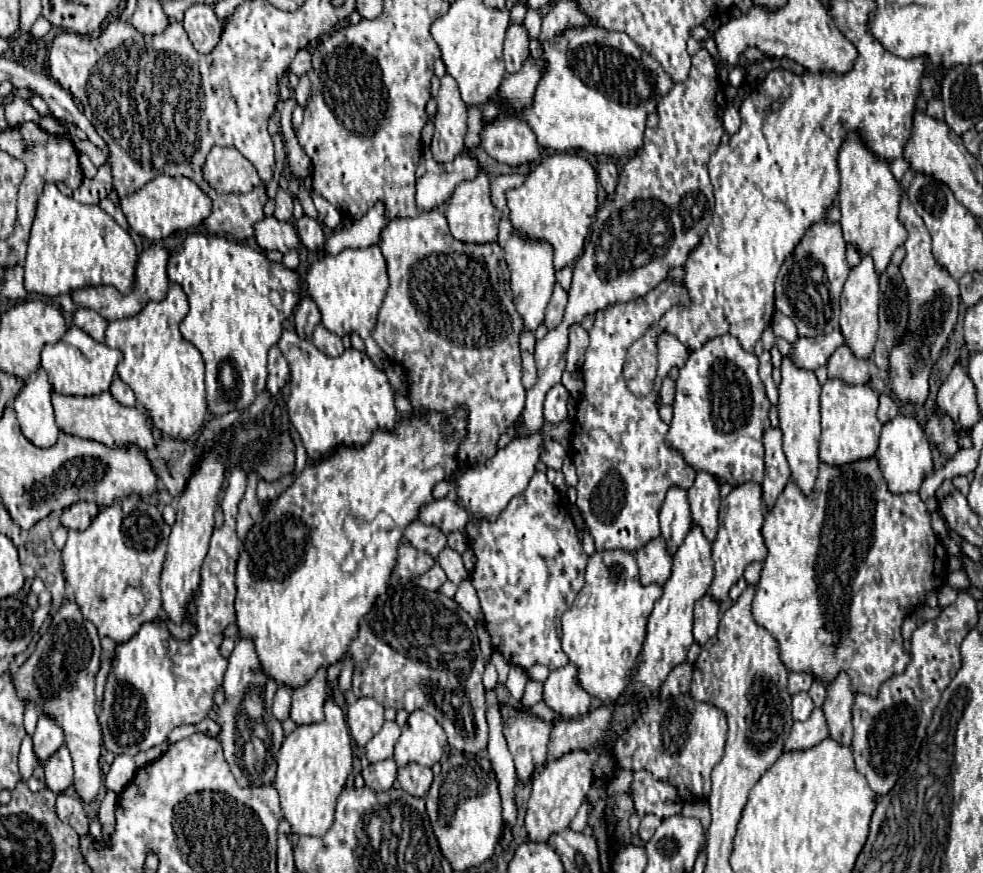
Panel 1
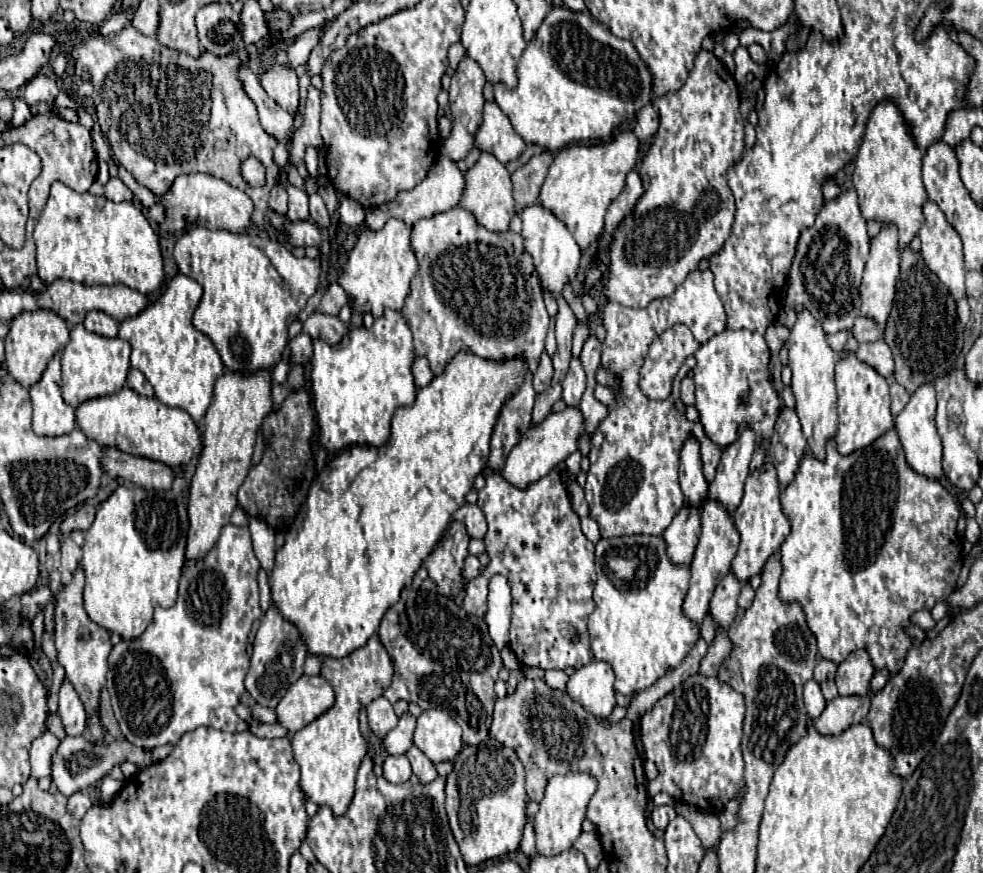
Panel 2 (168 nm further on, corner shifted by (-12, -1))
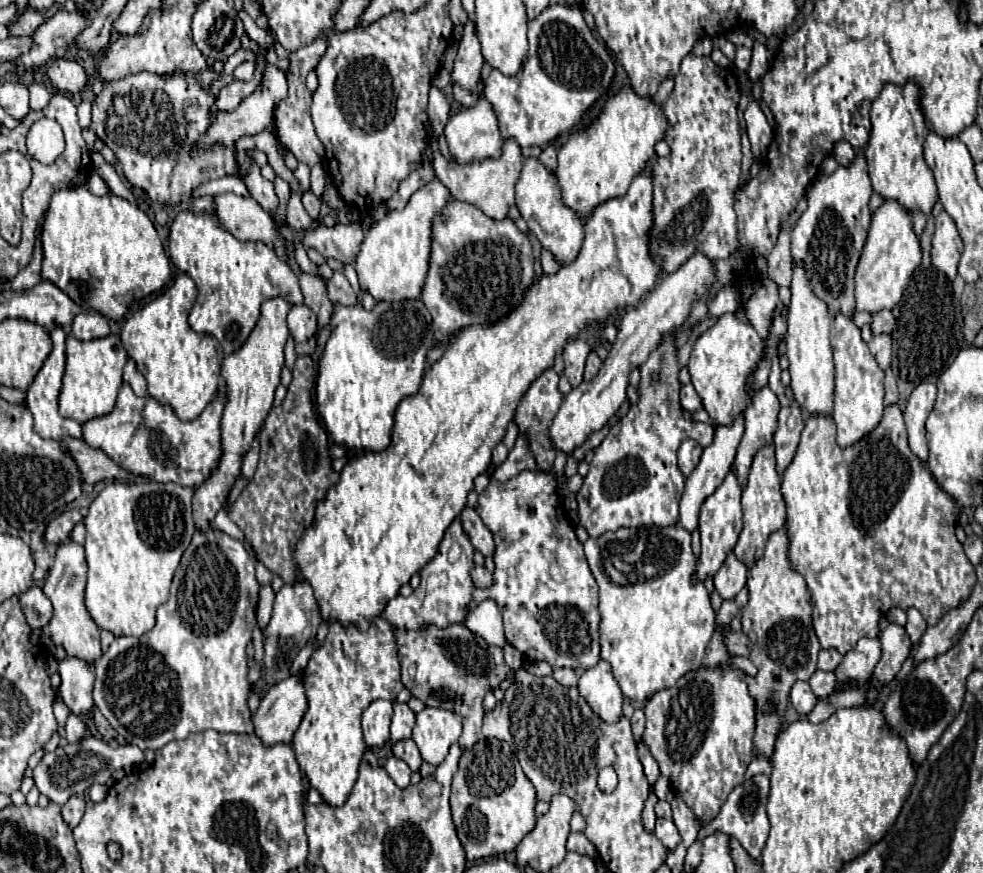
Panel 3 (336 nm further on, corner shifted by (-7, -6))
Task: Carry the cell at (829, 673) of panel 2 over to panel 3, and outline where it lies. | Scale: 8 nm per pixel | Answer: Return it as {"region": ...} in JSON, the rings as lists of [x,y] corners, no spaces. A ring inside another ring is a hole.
{"region":[[[820,650],[820,656],[818,656],[818,670],[834,672],[840,662],[842,662],[842,656],[840,656],[836,650]]]}

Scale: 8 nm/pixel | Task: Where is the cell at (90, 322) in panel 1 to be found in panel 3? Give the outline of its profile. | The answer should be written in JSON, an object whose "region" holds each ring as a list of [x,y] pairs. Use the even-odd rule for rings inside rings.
{"region":[[[82,312],[74,318],[70,334],[78,340],[94,340],[94,338],[104,338],[110,334],[108,318],[98,314],[98,312]]]}

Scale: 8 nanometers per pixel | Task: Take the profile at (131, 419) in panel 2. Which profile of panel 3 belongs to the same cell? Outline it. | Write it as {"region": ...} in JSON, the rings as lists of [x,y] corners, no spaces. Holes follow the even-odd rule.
{"region":[[[124,382],[114,410],[84,422],[82,434],[92,448],[100,448],[132,474],[154,482],[176,482],[194,488],[210,476],[220,460],[220,416],[224,402],[226,396],[220,392],[196,420],[182,422],[170,408],[160,406],[152,396],[140,400],[130,384]]]}

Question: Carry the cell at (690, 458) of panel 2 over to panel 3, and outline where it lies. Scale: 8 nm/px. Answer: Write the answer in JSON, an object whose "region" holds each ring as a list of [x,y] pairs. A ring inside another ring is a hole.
{"region":[[[684,440],[678,448],[678,468],[682,470],[682,476],[690,476],[694,472],[694,466],[698,466],[698,458],[702,456],[702,446],[696,440]]]}

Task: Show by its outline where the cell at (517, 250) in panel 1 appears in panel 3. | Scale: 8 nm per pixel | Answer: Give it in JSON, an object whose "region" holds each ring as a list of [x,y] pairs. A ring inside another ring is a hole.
{"region":[[[528,158],[524,162],[520,180],[516,184],[516,206],[520,210],[520,216],[526,220],[528,230],[540,240],[544,250],[552,252],[554,260],[560,266],[562,262],[574,262],[584,240],[584,222],[562,204],[556,176],[550,174],[536,158]]]}

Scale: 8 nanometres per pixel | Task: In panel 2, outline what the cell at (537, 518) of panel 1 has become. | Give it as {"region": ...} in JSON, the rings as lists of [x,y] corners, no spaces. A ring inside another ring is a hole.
{"region":[[[553,469],[539,481],[527,485],[525,489],[517,489],[497,471],[487,477],[485,487],[479,491],[477,505],[483,509],[487,517],[487,537],[485,547],[491,557],[483,575],[471,579],[465,589],[463,609],[475,617],[483,617],[487,611],[487,585],[495,573],[507,577],[513,591],[513,621],[511,621],[511,639],[509,645],[517,659],[525,667],[541,667],[541,669],[569,669],[583,667],[593,661],[591,645],[589,645],[589,629],[587,617],[595,609],[593,589],[595,589],[595,545],[583,535],[579,517],[571,509],[569,493],[561,483],[559,471]]]}

